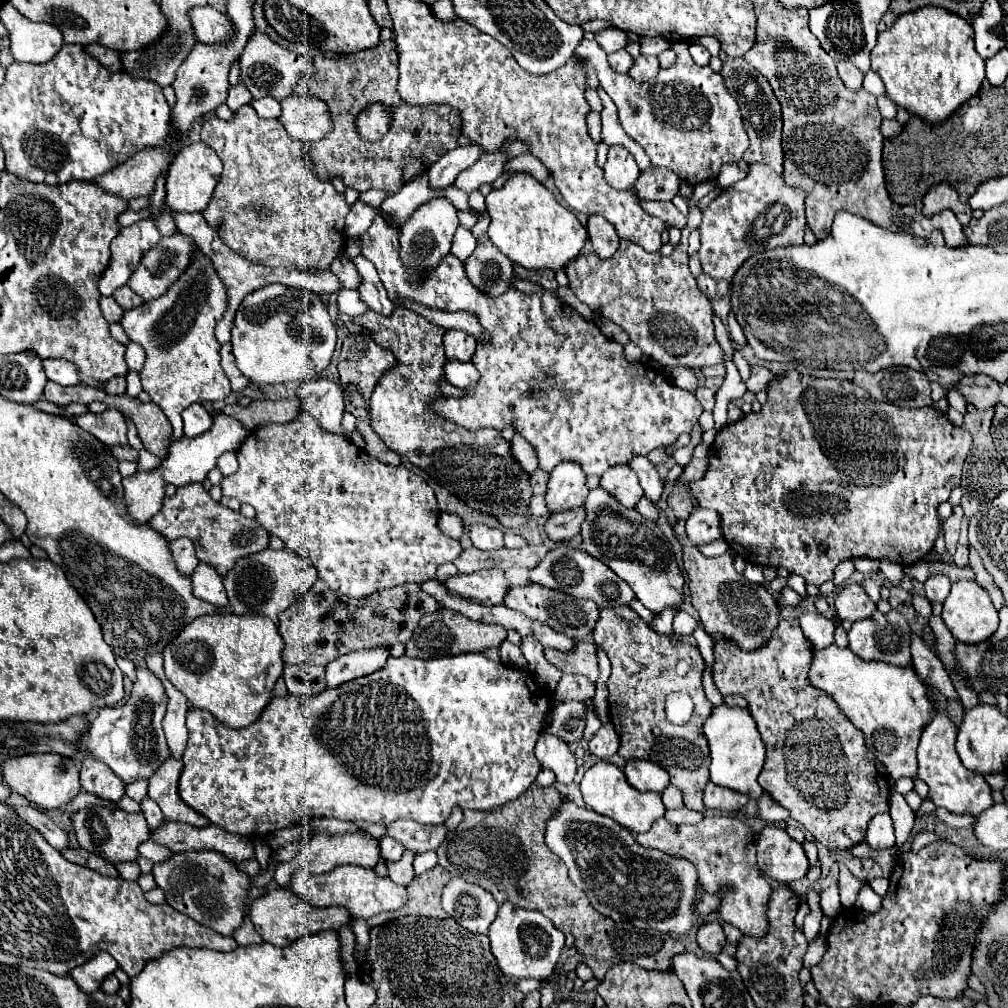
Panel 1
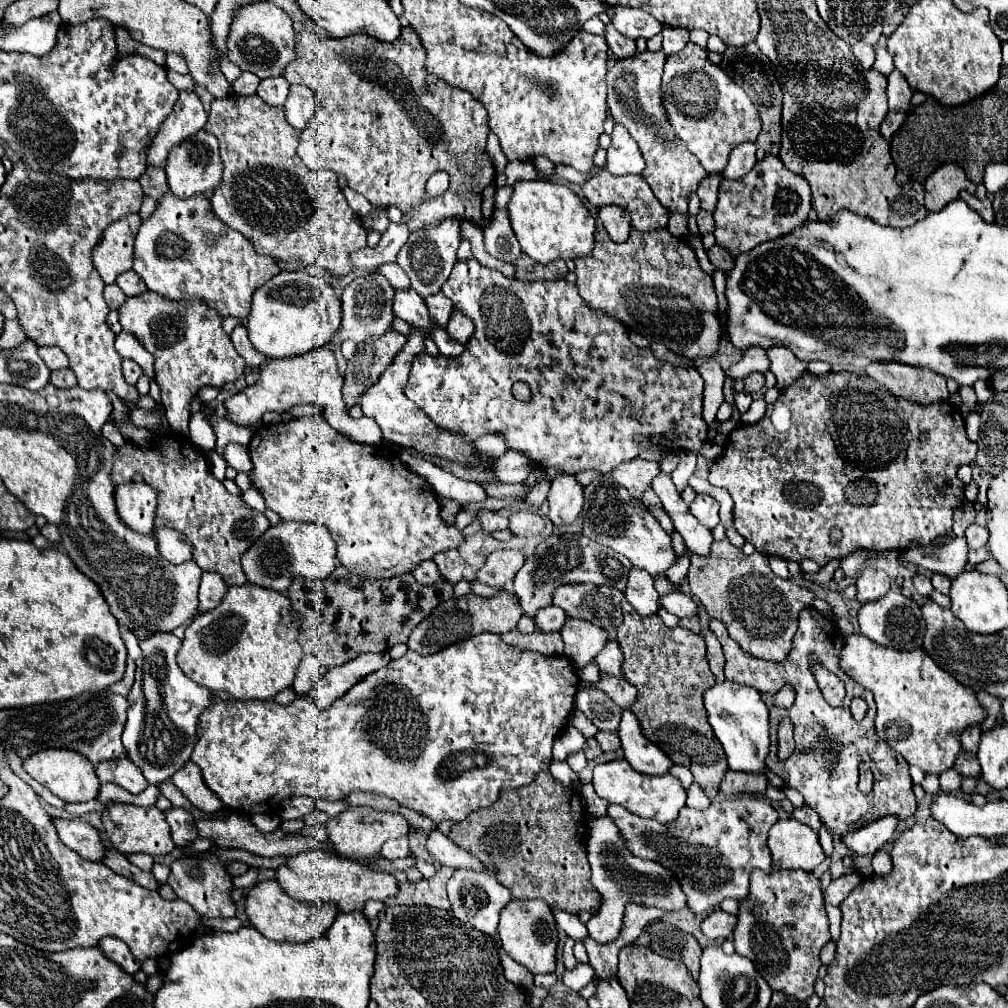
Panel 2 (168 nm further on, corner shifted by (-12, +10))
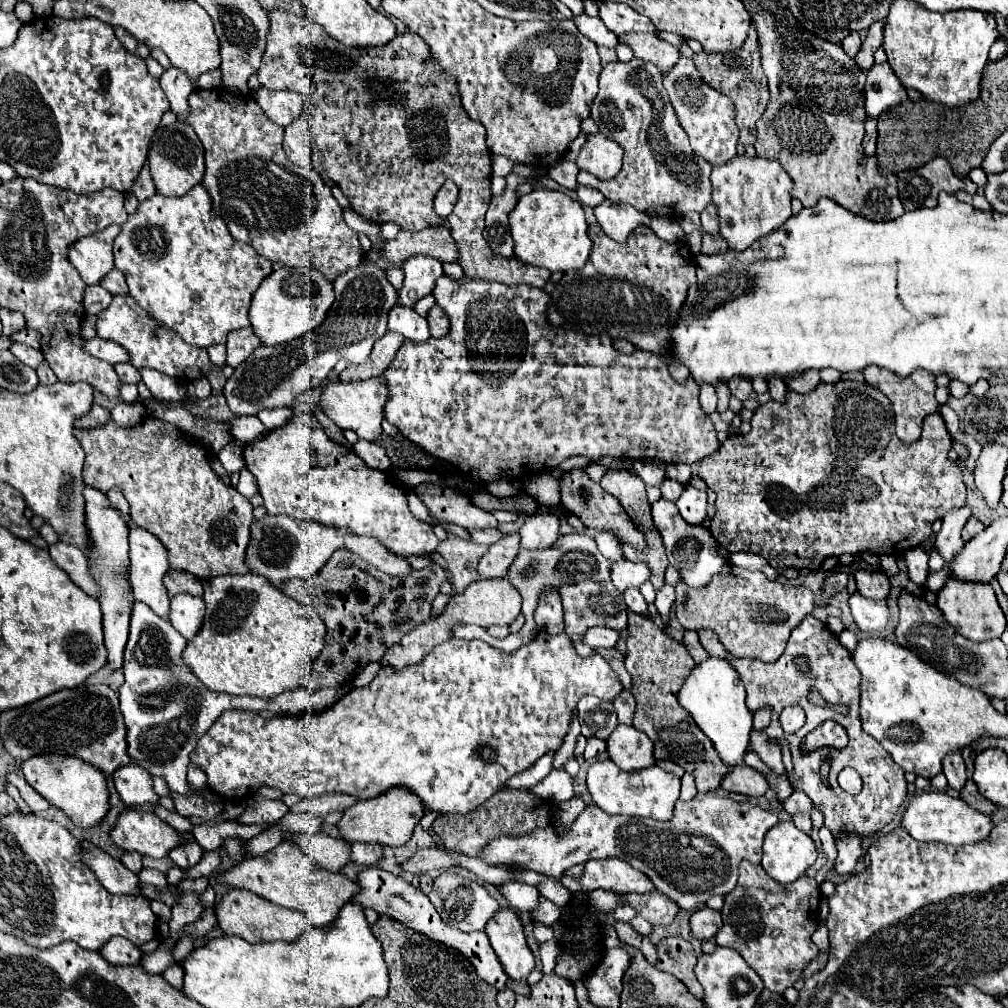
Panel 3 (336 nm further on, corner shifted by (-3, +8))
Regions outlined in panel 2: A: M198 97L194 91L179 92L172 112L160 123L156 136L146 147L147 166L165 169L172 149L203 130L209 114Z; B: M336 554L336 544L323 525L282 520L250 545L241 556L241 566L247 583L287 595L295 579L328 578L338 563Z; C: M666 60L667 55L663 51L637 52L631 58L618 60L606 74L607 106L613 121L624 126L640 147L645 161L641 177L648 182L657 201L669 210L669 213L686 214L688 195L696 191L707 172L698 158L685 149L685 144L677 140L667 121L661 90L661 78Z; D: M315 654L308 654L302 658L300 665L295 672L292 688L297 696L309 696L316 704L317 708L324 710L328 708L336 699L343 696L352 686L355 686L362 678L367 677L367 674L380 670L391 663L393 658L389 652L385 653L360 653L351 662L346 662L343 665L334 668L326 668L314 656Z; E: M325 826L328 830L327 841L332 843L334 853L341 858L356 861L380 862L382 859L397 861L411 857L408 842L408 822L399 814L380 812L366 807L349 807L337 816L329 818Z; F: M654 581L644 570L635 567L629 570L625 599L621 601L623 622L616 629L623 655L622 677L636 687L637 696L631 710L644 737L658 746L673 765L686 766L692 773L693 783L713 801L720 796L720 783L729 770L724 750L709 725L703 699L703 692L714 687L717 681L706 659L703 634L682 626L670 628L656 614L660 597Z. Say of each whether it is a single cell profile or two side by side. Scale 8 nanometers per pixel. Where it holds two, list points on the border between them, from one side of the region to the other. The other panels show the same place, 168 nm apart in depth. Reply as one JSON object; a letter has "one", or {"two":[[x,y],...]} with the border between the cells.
{"A":"one","B":"one","C":"one","D":{"two":[[328,670],[307,692],[307,695]]},"E":{"two":[[407,835],[388,839],[380,847],[380,856],[382,858]]},"F":{"two":[[625,598],[638,613],[642,615],[655,614]]}}

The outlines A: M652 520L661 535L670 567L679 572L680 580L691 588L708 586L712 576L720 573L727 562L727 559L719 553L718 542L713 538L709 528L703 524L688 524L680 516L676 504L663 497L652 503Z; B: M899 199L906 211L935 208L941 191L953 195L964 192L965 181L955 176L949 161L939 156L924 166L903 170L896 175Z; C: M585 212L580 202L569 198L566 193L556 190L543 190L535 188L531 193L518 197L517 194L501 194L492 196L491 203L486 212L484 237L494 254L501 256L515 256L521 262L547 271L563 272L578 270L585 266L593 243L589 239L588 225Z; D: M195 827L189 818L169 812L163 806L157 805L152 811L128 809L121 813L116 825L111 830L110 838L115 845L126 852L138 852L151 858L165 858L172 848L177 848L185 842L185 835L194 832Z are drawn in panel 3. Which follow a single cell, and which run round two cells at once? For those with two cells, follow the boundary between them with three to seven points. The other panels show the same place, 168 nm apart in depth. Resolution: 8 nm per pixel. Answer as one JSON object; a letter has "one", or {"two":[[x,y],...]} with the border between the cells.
{"A":"one","B":"one","C":{"two":[[518,197],[514,207],[508,214],[510,235],[514,243],[514,254]]},"D":{"two":[[151,811],[168,823],[184,835]]}}

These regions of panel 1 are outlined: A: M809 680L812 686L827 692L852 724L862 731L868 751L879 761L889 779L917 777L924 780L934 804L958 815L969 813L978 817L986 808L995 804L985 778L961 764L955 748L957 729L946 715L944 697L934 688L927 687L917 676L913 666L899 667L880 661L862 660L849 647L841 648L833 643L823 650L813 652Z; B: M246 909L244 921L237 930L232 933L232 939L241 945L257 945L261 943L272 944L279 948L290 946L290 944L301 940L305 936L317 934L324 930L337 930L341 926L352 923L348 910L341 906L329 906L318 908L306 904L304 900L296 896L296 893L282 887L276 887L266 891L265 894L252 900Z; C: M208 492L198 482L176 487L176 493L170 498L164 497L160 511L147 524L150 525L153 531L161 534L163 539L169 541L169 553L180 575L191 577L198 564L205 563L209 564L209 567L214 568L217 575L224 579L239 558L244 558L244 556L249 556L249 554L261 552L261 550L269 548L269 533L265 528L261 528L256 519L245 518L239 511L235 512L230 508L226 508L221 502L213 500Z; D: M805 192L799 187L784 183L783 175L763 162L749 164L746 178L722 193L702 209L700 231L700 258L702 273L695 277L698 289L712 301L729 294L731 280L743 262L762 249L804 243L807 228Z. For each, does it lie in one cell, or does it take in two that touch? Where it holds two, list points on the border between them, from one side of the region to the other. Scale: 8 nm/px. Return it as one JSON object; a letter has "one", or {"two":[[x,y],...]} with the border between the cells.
{"A":{"two":[[929,687],[930,697],[936,704],[936,714],[923,728],[916,747],[917,777]]},"B":{"two":[[245,917],[251,922],[256,934],[263,942]]},"C":{"two":[[169,541],[178,536],[187,537],[194,545],[195,555],[199,562]]},"D":{"two":[[703,271],[713,277],[730,281]]}}

